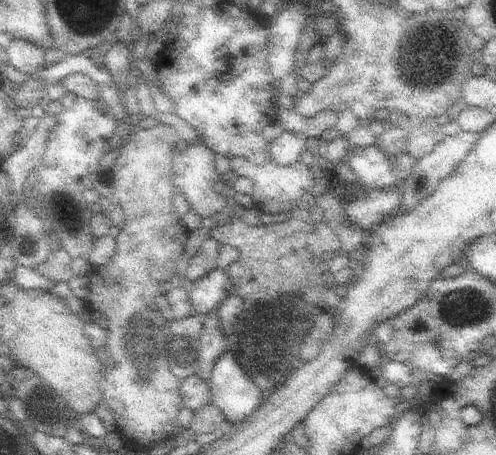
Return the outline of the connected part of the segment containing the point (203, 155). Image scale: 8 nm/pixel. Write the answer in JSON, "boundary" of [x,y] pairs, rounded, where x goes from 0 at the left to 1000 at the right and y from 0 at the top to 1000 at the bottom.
{"boundary":[[[393,308],[389,316],[377,316],[369,330],[349,330],[349,404],[361,426],[381,444],[381,457],[393,462],[405,479],[413,475],[442,475],[446,479],[446,457],[458,448],[454,431],[442,431],[433,422],[433,400],[446,396],[446,378],[433,369],[429,352],[433,334],[405,308]]]}

